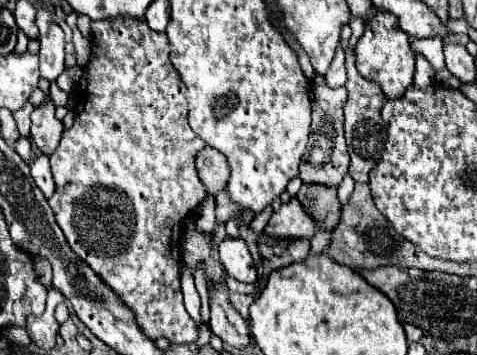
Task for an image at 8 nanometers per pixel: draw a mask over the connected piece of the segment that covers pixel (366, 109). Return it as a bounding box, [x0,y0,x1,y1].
[341,42,387,182]

